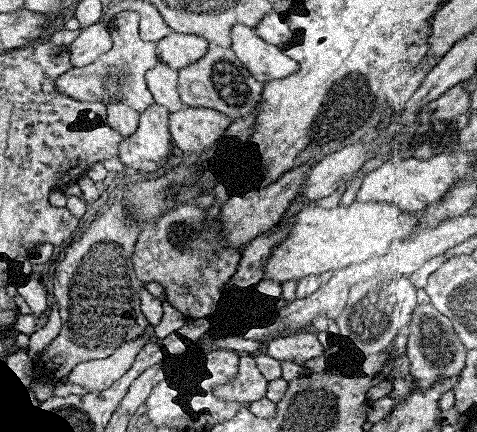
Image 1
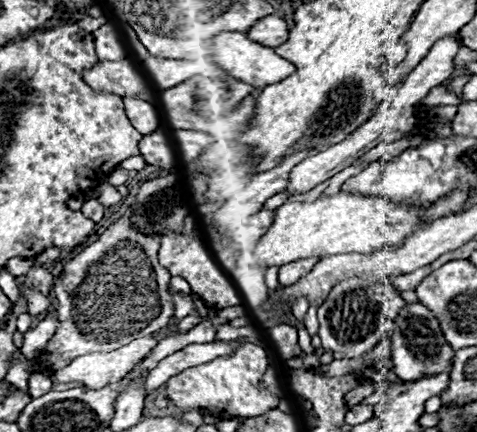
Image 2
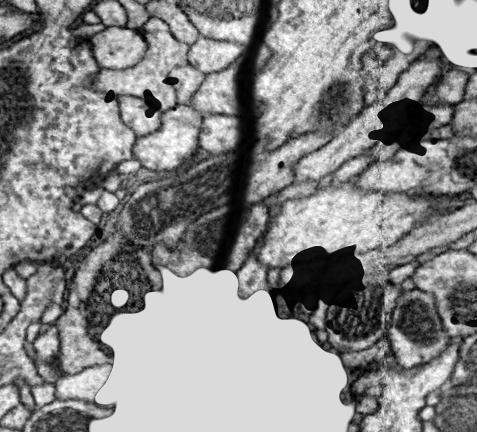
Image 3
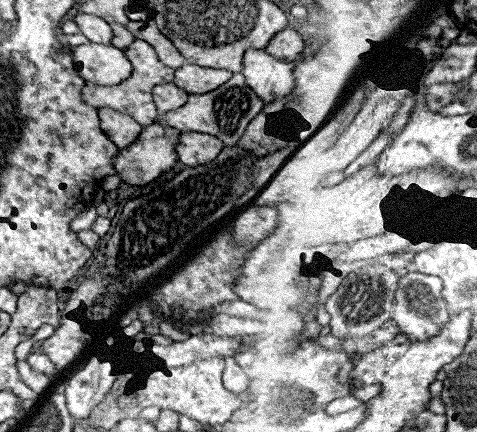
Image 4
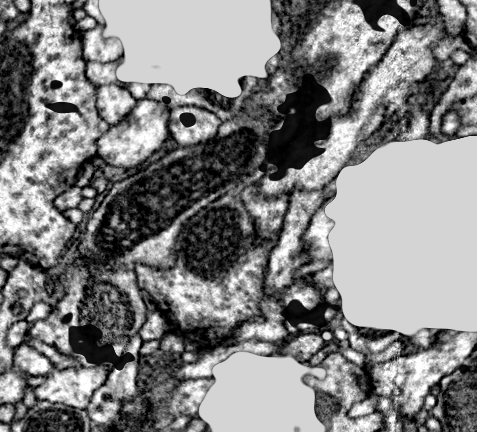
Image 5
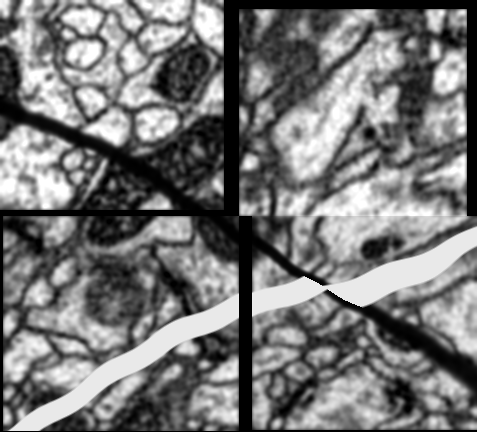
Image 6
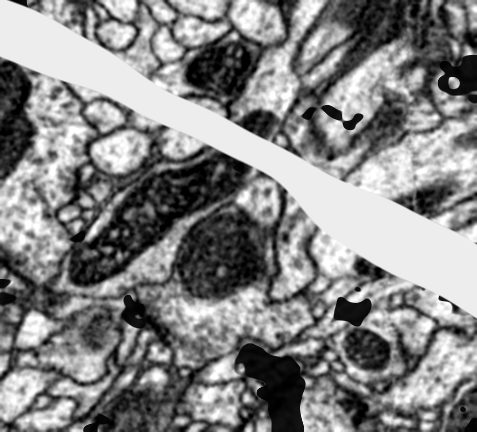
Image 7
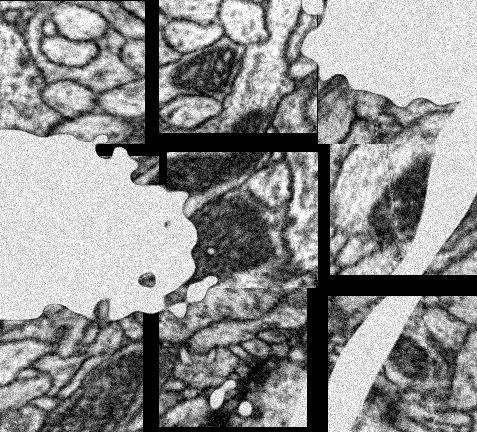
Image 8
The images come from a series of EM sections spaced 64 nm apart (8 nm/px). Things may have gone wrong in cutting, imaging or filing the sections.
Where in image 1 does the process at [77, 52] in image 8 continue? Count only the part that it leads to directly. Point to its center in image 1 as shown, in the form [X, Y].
[94, 41]

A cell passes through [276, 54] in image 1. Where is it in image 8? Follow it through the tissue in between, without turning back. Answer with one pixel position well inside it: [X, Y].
[246, 22]

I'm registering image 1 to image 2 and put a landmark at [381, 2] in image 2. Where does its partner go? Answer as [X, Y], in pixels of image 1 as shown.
[393, 4]

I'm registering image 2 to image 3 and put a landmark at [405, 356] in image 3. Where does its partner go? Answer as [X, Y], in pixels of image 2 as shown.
[404, 365]

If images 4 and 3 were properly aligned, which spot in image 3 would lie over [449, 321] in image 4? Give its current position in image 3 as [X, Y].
[443, 340]

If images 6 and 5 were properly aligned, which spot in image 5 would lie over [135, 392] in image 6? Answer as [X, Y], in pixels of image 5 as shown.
[126, 389]

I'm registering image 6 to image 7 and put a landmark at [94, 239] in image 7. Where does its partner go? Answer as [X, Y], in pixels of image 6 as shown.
[94, 191]

